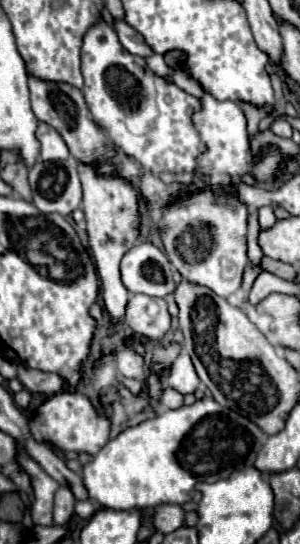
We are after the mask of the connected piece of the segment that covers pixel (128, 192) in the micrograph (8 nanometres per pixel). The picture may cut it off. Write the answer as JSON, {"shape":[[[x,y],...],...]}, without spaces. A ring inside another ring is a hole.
{"shape":[[[78,164],[78,174],[82,182],[82,210],[86,214],[86,224],[88,224],[88,240],[90,248],[94,252],[94,262],[98,276],[102,280],[102,298],[106,304],[106,310],[112,314],[112,322],[124,320],[124,308],[128,302],[128,290],[124,288],[120,280],[120,260],[122,256],[136,244],[138,240],[138,198],[136,190],[132,184],[126,180],[112,176],[98,176],[92,166]]]}

